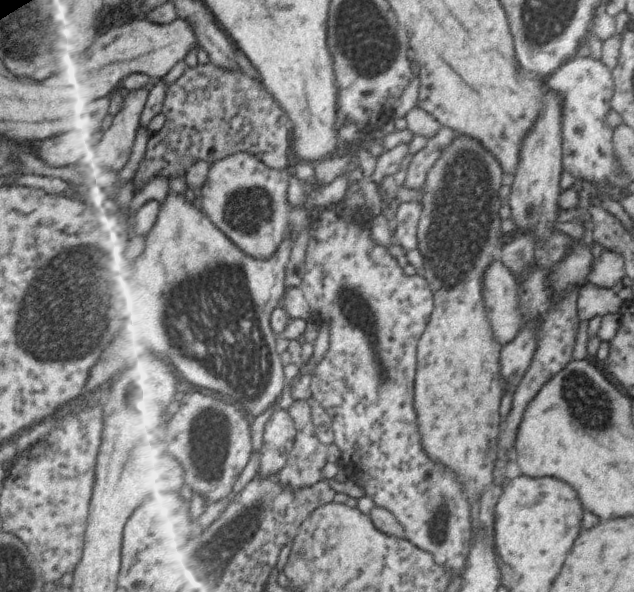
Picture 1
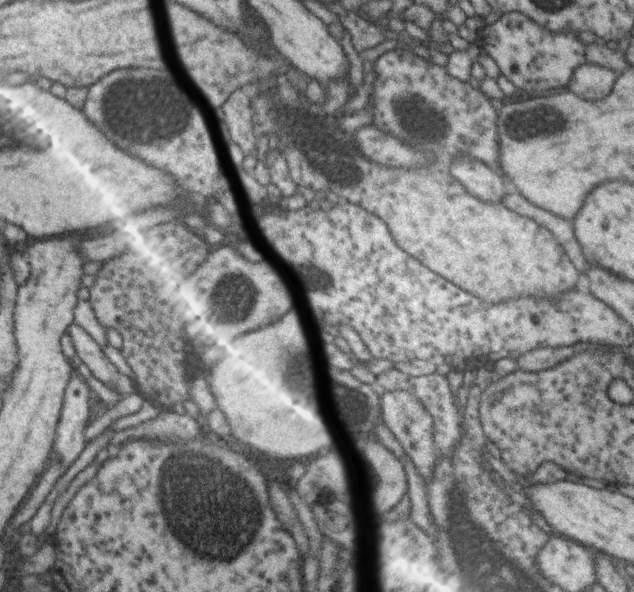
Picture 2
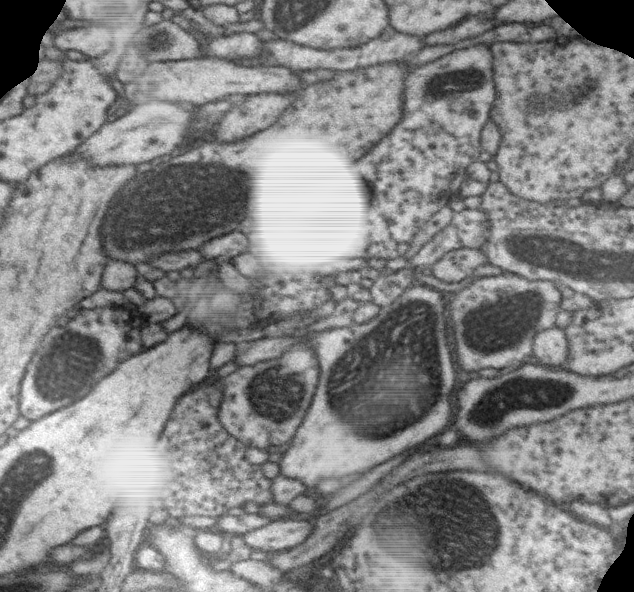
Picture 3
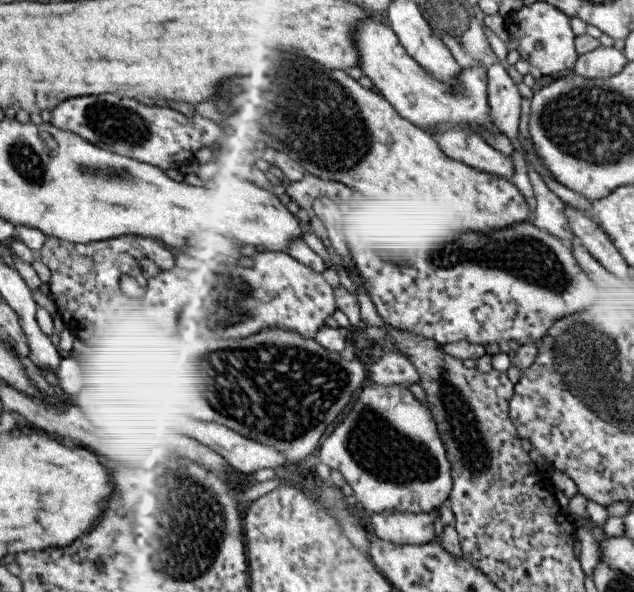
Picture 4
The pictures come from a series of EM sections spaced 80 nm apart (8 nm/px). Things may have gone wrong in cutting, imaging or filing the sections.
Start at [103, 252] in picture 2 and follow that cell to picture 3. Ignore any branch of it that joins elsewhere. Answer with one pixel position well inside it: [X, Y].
[125, 529]

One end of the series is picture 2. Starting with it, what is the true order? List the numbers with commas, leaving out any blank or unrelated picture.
2, 1, 3, 4

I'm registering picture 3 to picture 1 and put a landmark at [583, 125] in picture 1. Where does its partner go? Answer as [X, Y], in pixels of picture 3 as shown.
[50, 130]

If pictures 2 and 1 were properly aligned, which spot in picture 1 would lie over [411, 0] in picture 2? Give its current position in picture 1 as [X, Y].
[625, 226]

